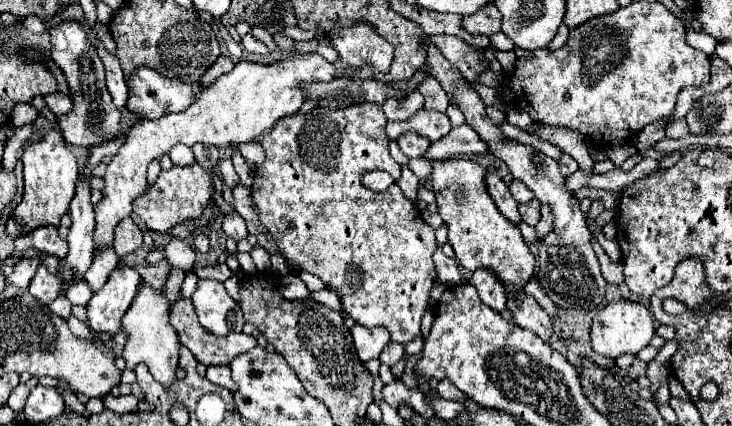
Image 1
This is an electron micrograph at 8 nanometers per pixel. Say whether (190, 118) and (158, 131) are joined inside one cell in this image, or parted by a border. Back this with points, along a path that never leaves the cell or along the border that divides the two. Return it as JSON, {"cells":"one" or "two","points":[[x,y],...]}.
{"cells":"one","points":[[173,119]]}

